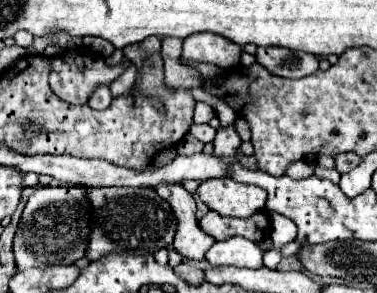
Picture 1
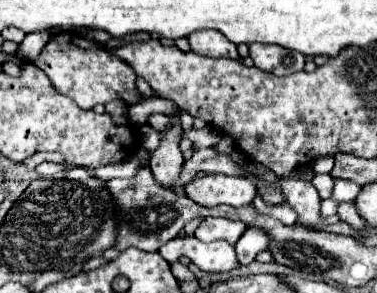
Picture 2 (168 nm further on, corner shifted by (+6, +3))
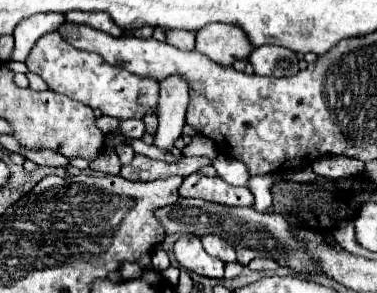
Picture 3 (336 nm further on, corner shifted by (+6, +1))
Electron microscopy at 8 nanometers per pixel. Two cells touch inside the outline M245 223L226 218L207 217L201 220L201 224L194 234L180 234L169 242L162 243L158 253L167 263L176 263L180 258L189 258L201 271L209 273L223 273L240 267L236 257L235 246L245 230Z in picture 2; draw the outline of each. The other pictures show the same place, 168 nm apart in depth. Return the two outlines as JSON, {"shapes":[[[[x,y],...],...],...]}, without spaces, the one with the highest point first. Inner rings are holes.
{"shapes":[[[[207,217],[201,220],[201,224],[194,231],[194,237],[197,237],[199,241],[203,241],[203,243],[225,240],[234,246],[246,229],[248,229],[247,226],[241,221]]],[[[180,234],[162,243],[158,253],[169,264],[176,263],[180,258],[189,258],[201,271],[209,273],[223,273],[240,267],[235,246],[225,240],[203,243],[194,234]]]]}

